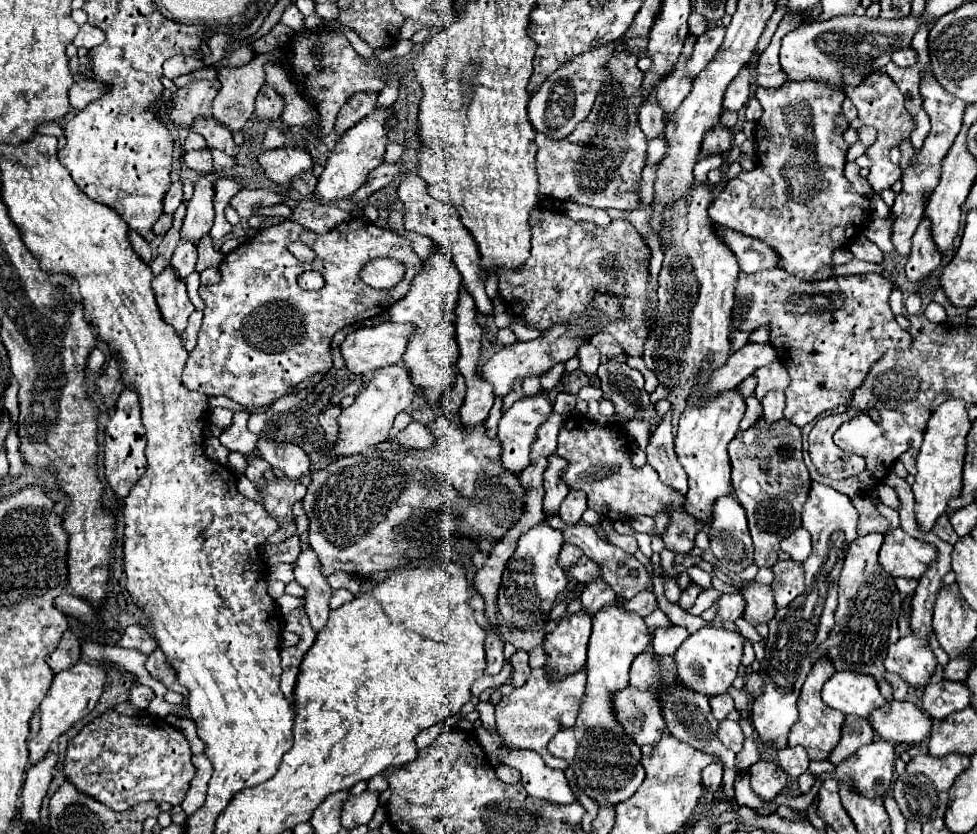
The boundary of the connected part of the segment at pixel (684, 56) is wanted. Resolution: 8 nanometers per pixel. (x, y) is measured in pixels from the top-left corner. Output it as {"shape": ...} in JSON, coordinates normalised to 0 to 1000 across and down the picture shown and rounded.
{"shape":[[[705,40],[701,47],[701,54],[699,54],[699,61],[691,76],[691,83],[685,90],[677,92],[672,100],[670,112],[675,119],[675,128],[679,133],[689,135],[697,126],[697,121],[705,114],[705,109],[709,104],[709,95],[703,90],[703,73],[707,71],[711,49],[713,49],[713,44]]]}

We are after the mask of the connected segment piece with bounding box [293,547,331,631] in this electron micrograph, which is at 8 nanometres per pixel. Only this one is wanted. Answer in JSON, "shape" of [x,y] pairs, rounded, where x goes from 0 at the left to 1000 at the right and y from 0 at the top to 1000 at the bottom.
{"shape":[[[316,656],[308,661],[306,670],[300,675],[302,685],[302,697],[312,704],[312,733],[316,737],[318,752],[322,757],[329,757],[335,749],[337,740],[337,718],[339,718],[339,704],[329,689],[329,682],[324,680],[324,668],[322,661]]]}

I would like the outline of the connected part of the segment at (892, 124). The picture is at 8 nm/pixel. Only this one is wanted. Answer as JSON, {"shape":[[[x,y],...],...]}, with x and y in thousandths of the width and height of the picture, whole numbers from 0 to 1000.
{"shape":[[[898,83],[894,88],[889,88],[879,102],[865,102],[867,107],[863,107],[867,112],[867,116],[873,121],[873,126],[879,133],[879,145],[883,150],[892,150],[898,155],[898,169],[887,179],[887,188],[892,191],[892,203],[887,210],[887,217],[892,219],[896,231],[902,231],[904,227],[912,224],[918,215],[920,215],[920,198],[914,198],[910,191],[910,183],[914,176],[920,176],[926,167],[930,167],[932,157],[937,155],[937,143],[932,140],[932,135],[926,131],[926,116],[920,109],[920,104],[916,102],[916,97],[904,85]]]}

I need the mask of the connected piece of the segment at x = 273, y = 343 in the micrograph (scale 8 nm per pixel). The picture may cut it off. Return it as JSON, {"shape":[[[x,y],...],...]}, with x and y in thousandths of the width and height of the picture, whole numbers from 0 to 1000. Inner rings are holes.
{"shape":[[[359,260],[357,265],[337,275],[335,279],[322,279],[312,275],[310,270],[292,263],[286,270],[267,275],[261,284],[247,291],[241,301],[232,303],[224,318],[226,337],[220,342],[206,342],[204,354],[210,361],[210,380],[204,394],[202,414],[193,423],[193,430],[187,442],[187,462],[193,469],[206,469],[210,474],[230,474],[241,483],[253,490],[275,488],[281,478],[296,474],[306,459],[312,454],[335,447],[341,440],[339,433],[339,406],[345,397],[355,390],[369,387],[374,382],[386,380],[417,351],[417,342],[421,342],[421,332],[429,325],[431,311],[423,301],[421,291],[400,279],[398,275],[386,272],[374,260]],[[308,289],[322,301],[322,311],[316,315],[308,315],[302,306],[296,303],[296,291]],[[396,308],[410,313],[417,325],[412,335],[400,347],[382,347],[372,339],[367,325],[382,311]],[[312,325],[324,325],[331,330],[333,342],[327,349],[310,349],[304,342],[304,332]]]}

